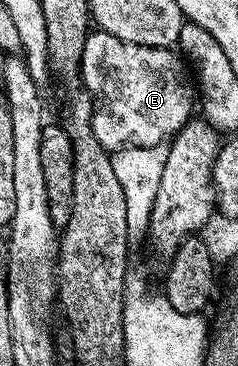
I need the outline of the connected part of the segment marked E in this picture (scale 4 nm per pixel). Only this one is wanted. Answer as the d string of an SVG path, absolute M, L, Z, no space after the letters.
M95 29L90 32L88 38L85 39L83 57L81 58L81 73L82 84L89 92L90 98L94 104L93 115L93 135L97 140L104 145L108 151L120 150L122 147L158 147L164 144L169 138L172 138L181 130L183 124L187 123L192 116L191 109L195 107L195 89L185 83L185 67L181 61L182 56L172 48L153 48L147 46L139 46L137 44L130 44L121 39L109 34L109 32Z

